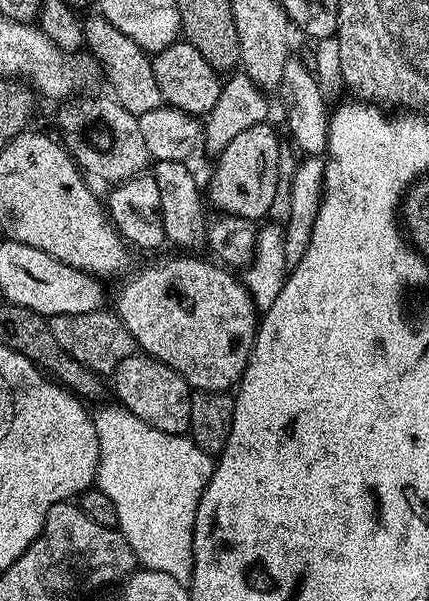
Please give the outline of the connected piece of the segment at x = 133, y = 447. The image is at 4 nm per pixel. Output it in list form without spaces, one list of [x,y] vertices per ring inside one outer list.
[[[99,404],[92,416],[96,427],[96,439],[100,443],[96,488],[112,499],[117,519],[116,528],[132,547],[134,560],[141,568],[164,571],[172,579],[188,583],[194,570],[194,524],[204,487],[210,481],[216,464],[215,458],[205,453],[189,436],[156,431],[148,427],[132,411],[123,405]]]

